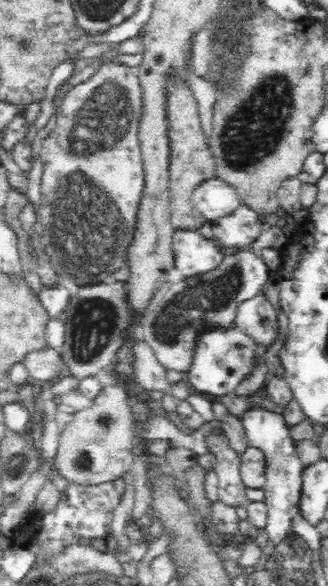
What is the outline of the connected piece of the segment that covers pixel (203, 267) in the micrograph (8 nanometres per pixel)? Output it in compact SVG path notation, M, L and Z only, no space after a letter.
M178 228L172 233L172 254L177 276L192 277L216 270L225 253L198 231Z

